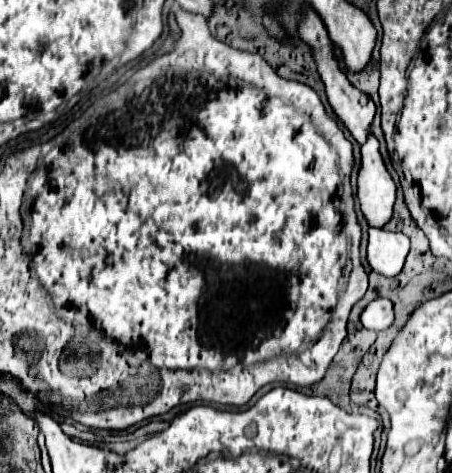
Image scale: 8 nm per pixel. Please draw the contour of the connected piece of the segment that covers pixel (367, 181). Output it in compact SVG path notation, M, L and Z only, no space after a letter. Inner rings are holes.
M370 136L360 146L360 170L358 170L358 200L360 210L370 226L382 228L392 218L392 206L396 200L396 186L384 166L378 152L378 140Z

